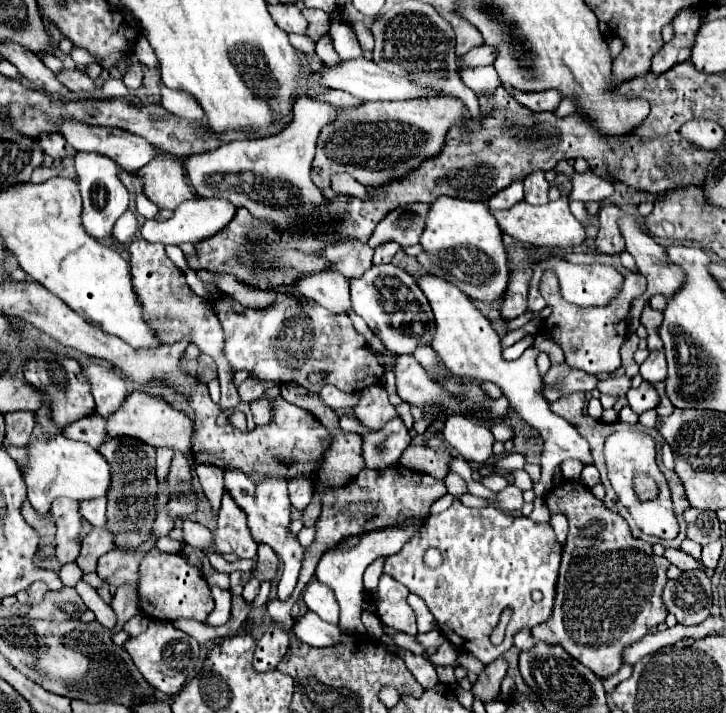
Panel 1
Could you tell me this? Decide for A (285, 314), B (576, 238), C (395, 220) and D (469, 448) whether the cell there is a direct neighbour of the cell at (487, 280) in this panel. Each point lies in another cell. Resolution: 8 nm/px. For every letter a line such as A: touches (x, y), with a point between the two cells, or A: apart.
A: apart
B: touches (496, 222)
C: touches (425, 223)
D: apart

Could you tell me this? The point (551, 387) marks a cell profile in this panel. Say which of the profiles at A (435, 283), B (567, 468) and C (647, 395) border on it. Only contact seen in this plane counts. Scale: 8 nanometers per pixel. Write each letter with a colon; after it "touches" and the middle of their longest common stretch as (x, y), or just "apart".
A: touches (543, 390)
B: apart
C: apart

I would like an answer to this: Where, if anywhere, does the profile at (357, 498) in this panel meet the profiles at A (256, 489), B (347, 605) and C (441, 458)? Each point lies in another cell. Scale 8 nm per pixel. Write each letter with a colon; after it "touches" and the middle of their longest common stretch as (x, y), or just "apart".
A: touches (297, 579)
B: touches (393, 524)
C: touches (419, 472)

